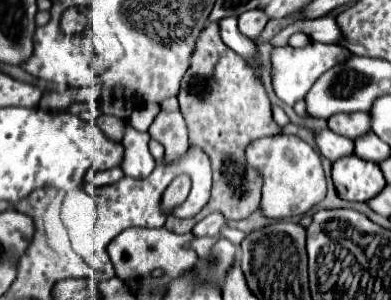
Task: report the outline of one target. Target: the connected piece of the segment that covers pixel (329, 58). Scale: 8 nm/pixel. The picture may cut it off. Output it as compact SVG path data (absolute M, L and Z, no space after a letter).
M309 42L305 48L291 48L291 46L273 48L271 50L271 84L273 84L277 98L283 100L285 104L293 106L297 100L305 98L305 94L309 92L313 82L323 72L327 72L335 64L341 64L349 56L351 56L351 52L341 48L339 44L321 44L321 42Z

